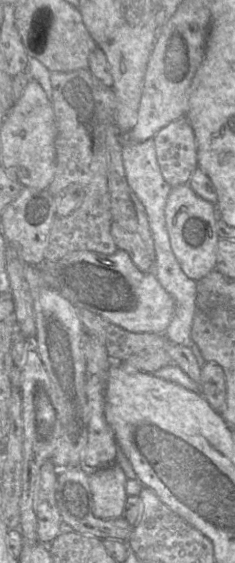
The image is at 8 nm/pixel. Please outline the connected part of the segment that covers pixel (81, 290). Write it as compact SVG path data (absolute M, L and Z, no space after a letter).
M120 249L105 255L92 251L75 251L54 262L37 264L46 286L75 307L98 314L108 322L134 333L163 334L168 328L175 303L153 272L142 272L129 255Z

